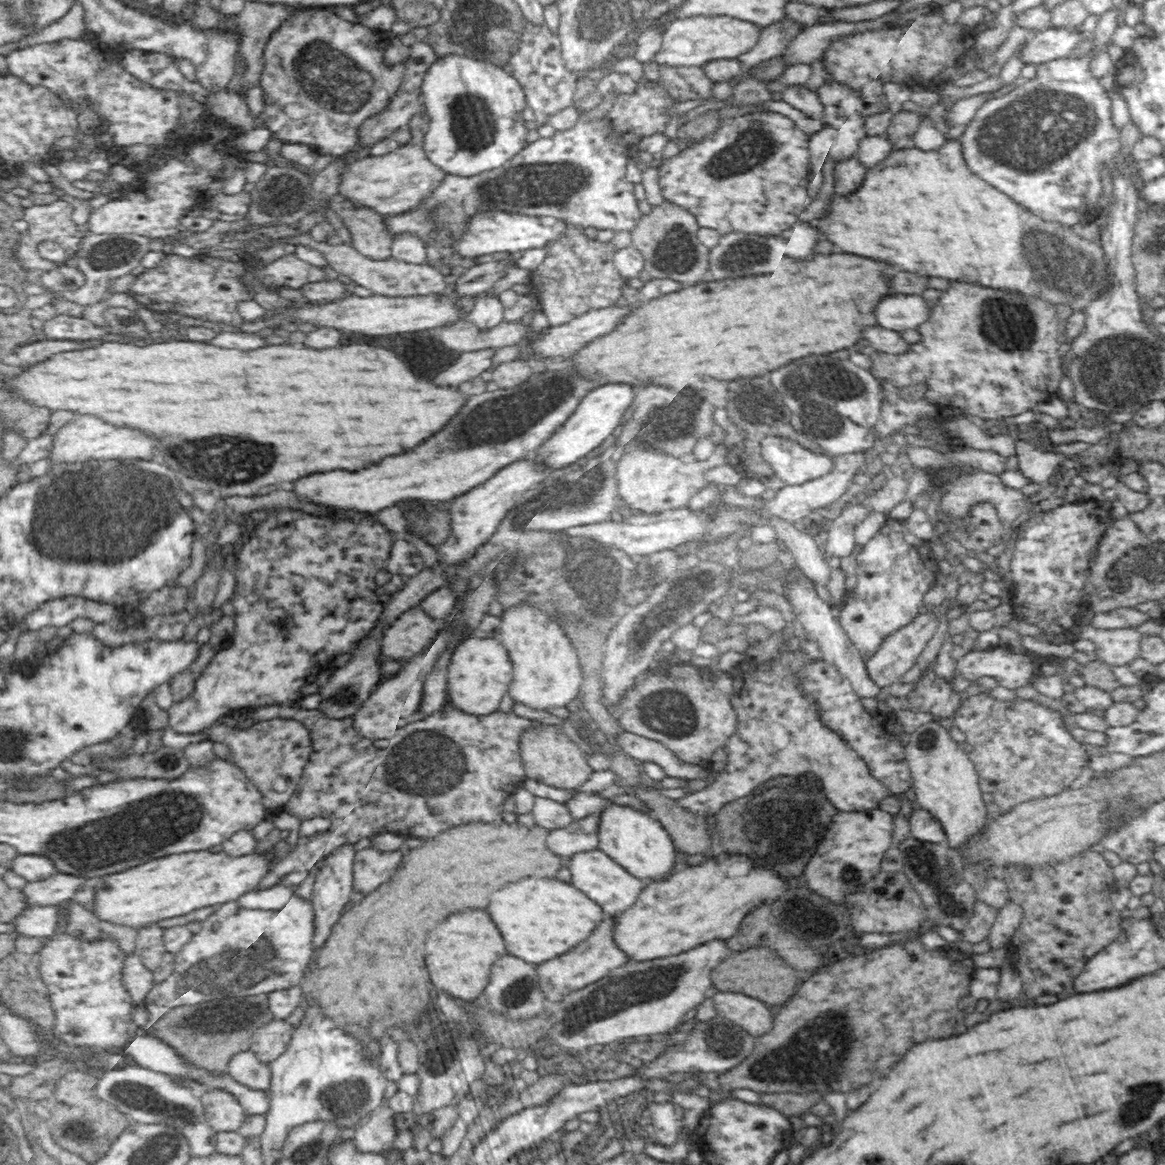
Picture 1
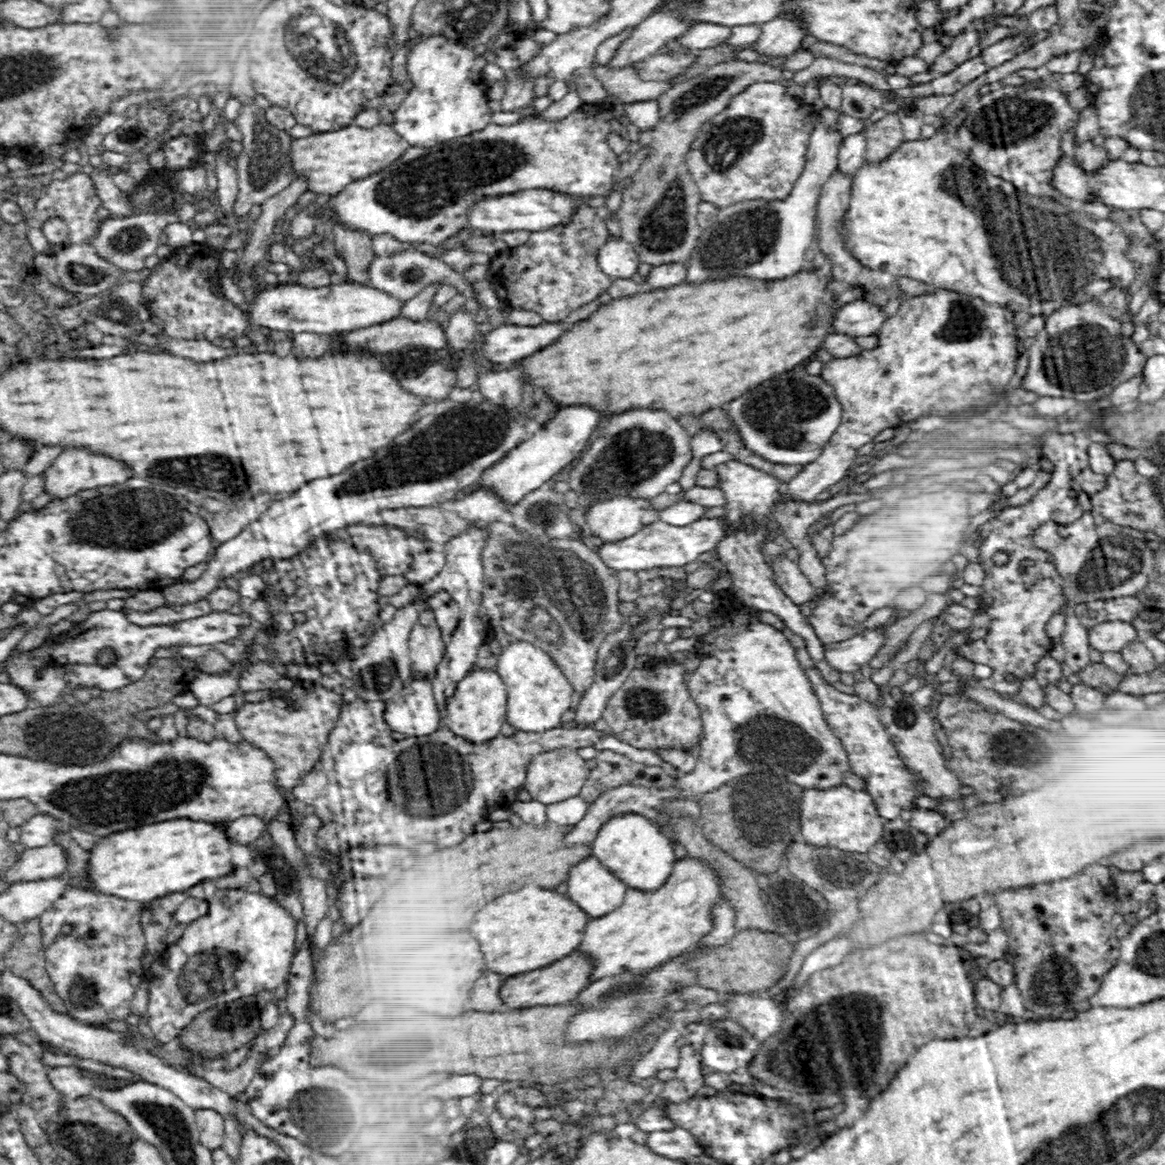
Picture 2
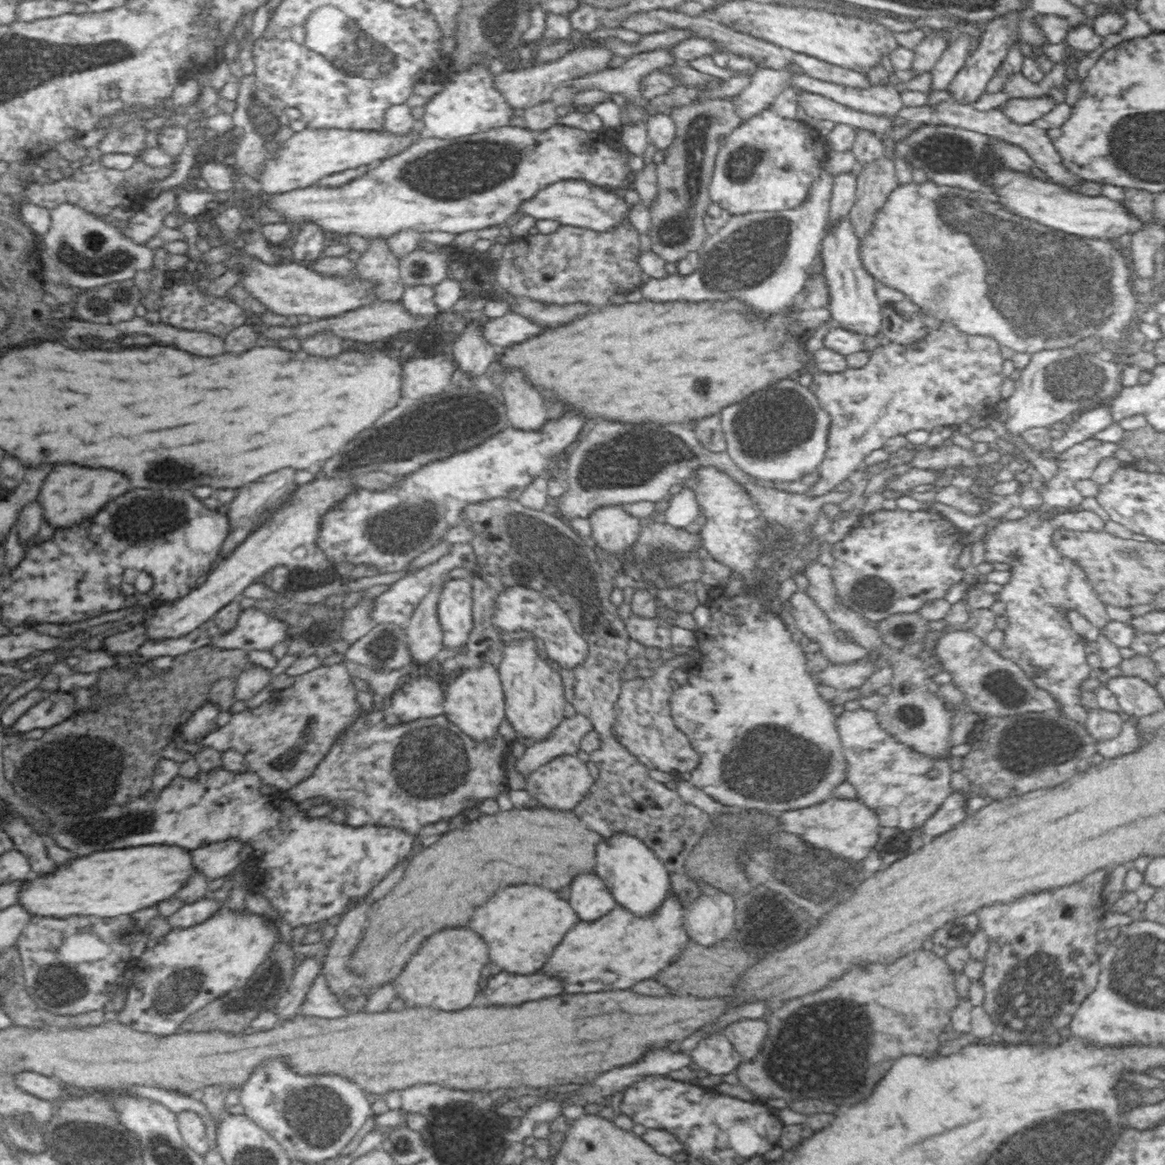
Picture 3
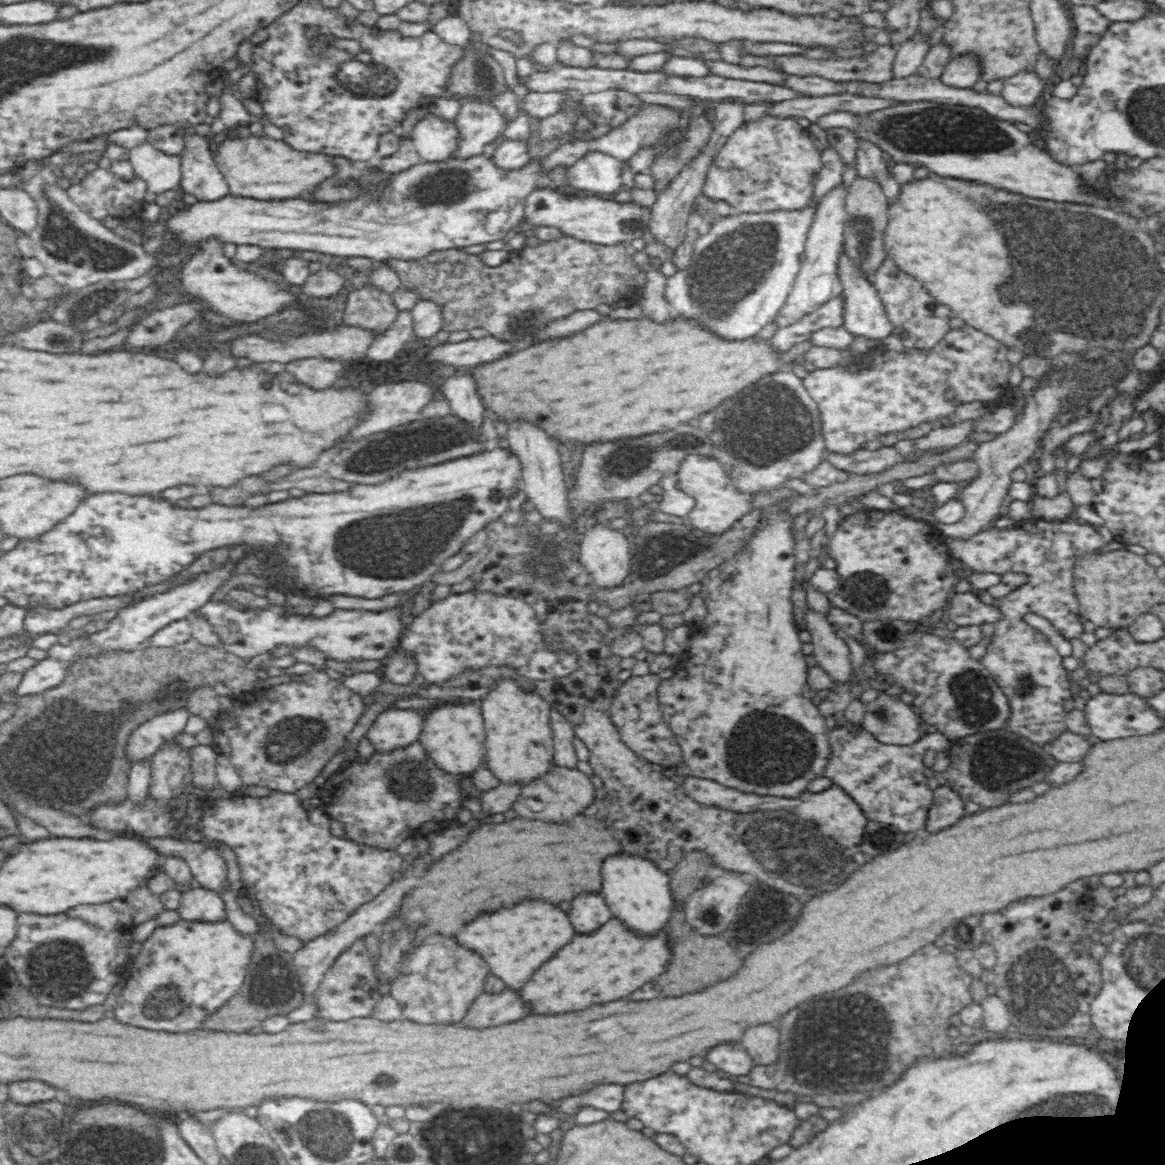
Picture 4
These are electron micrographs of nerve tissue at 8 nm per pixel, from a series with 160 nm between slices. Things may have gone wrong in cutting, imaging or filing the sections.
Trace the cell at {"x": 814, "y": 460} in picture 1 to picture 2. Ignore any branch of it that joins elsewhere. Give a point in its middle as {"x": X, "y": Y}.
{"x": 749, "y": 493}

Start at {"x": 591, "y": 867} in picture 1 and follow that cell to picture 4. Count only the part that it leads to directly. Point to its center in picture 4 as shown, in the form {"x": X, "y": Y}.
{"x": 589, "y": 912}

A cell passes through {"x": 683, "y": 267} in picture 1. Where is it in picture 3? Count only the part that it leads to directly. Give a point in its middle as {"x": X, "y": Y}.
{"x": 677, "y": 223}

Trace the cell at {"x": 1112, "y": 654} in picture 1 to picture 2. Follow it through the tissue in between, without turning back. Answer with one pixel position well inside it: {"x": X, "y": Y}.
{"x": 1111, "y": 636}

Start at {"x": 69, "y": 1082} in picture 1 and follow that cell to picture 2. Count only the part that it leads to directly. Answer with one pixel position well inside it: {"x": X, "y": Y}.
{"x": 66, "y": 1080}

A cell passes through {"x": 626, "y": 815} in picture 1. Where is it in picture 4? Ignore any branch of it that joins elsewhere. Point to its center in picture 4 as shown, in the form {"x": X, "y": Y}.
{"x": 640, "y": 897}

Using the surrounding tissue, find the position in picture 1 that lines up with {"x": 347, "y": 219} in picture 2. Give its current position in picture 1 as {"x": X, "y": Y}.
{"x": 361, "y": 240}

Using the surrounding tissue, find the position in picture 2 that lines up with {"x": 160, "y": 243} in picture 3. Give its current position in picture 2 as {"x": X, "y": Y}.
{"x": 157, "y": 248}

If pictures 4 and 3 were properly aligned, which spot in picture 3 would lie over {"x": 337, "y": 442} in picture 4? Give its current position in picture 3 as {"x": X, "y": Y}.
{"x": 346, "y": 425}

